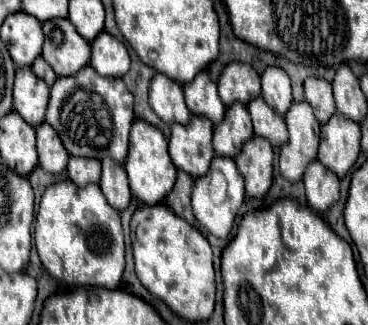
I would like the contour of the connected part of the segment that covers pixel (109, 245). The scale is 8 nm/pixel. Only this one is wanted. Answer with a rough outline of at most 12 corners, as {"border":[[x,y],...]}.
{"border":[[99,184],[47,186],[35,248],[67,286],[115,290],[121,218]]}

